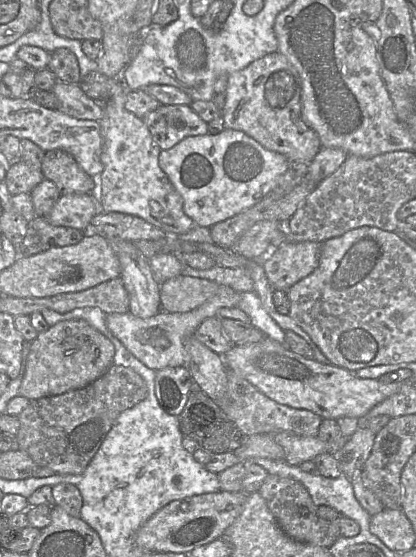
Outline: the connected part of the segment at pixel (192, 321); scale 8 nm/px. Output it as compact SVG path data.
M219 285L218 291L197 308L184 313L170 313L160 310L149 318L139 318L129 311L109 313L106 325L110 332L147 367L158 371L166 367L187 366L186 343L194 335L197 327L207 318L217 314L223 307L237 307L241 293L226 285Z

